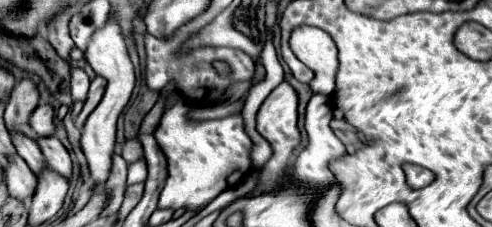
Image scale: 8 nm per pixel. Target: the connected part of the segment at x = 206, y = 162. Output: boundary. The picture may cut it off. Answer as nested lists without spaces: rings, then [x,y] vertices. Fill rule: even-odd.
[[[178,97],[162,115],[156,139],[170,163],[170,175],[160,195],[160,209],[200,209],[224,189],[236,185],[250,171],[252,141],[244,131],[242,115],[194,121],[188,117],[192,103]]]

